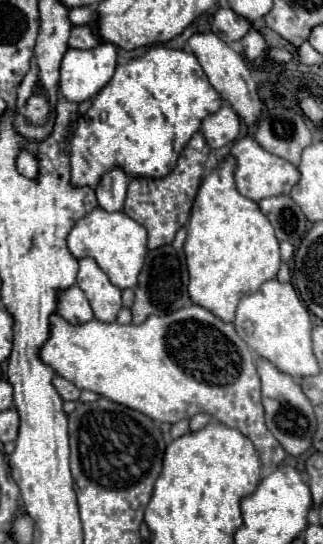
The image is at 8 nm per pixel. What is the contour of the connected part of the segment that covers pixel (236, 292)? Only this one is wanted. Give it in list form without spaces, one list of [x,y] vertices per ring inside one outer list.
[[[232,156],[202,180],[188,222],[184,254],[190,272],[188,294],[192,304],[210,310],[224,322],[234,320],[236,306],[246,294],[254,294],[278,274],[282,260],[274,228],[262,216],[258,204],[236,190]]]

